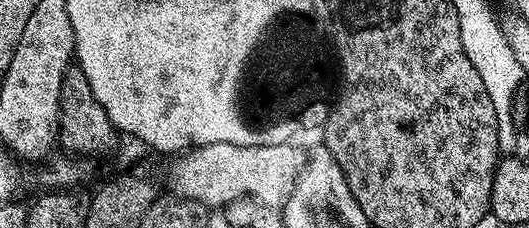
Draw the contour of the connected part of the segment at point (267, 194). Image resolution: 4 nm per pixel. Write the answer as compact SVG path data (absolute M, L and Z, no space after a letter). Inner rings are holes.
M227 142L203 144L200 148L188 149L184 154L178 155L169 172L169 184L172 195L182 196L188 200L206 204L210 210L224 209L225 205L235 202L244 196L255 198L267 206L280 209L285 199L293 193L297 176L307 163L304 156L297 148L292 148L289 142L282 142L279 146L231 146Z

